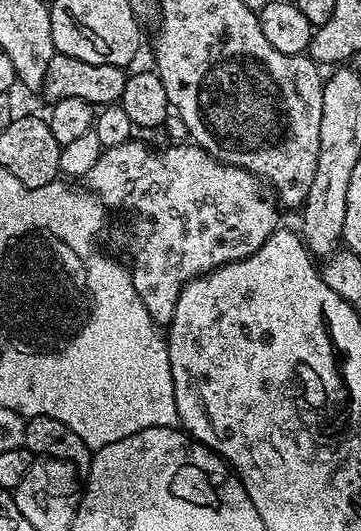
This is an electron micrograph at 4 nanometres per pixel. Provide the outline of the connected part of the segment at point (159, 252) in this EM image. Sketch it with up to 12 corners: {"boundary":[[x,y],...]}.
{"boundary":[[192,142],[104,149],[83,177],[133,215],[168,325],[183,285],[278,231],[261,177]]}

